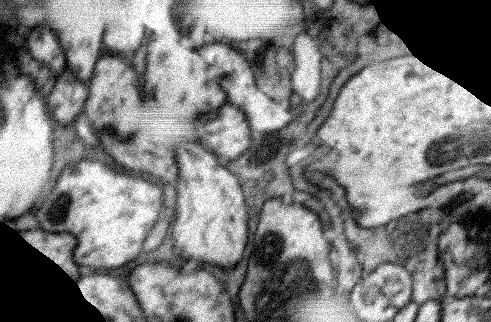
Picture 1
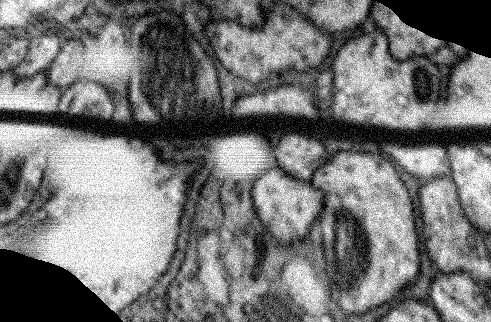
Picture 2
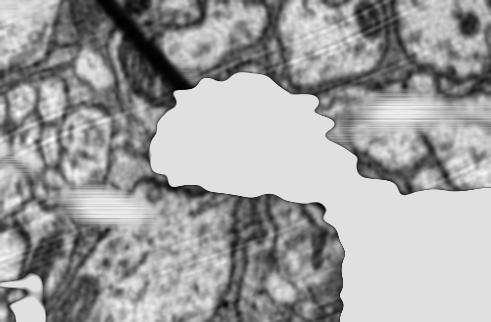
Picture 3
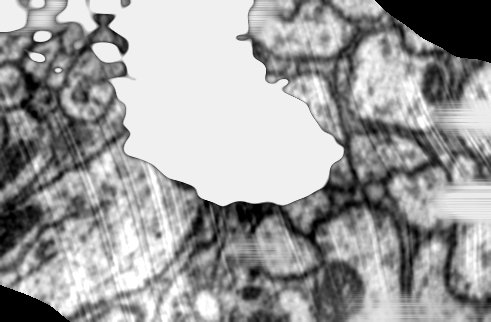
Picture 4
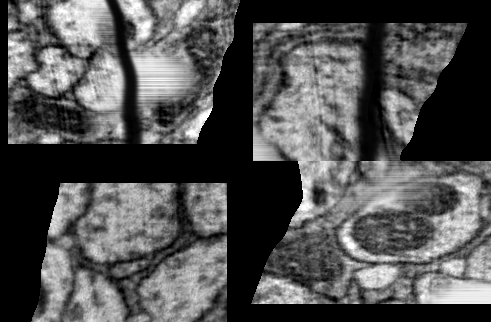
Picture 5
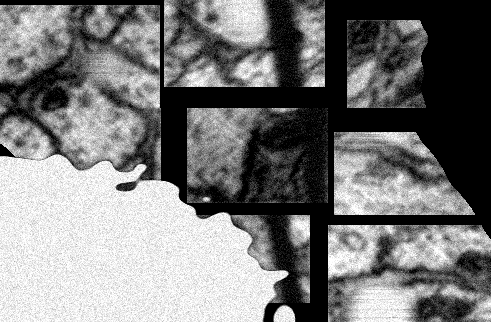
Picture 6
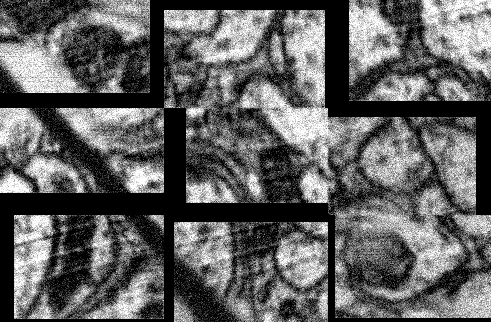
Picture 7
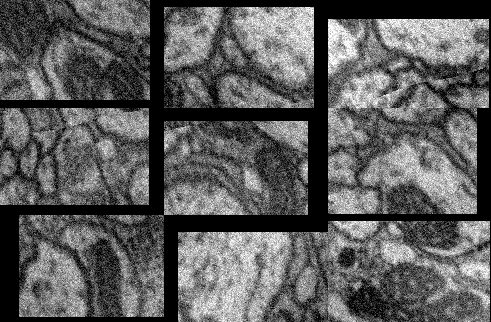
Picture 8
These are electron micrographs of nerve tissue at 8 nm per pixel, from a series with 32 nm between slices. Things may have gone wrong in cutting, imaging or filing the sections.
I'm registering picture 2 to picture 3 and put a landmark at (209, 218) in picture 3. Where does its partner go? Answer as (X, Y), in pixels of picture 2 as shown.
(174, 188)

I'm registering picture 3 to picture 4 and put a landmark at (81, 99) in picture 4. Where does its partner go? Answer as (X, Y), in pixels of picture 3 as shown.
(85, 164)

